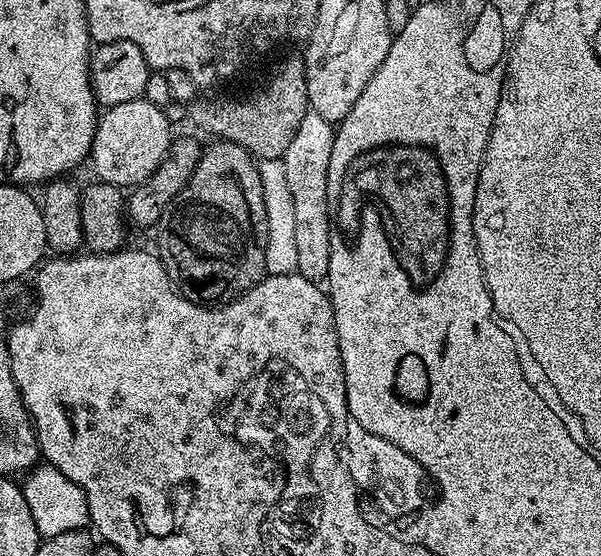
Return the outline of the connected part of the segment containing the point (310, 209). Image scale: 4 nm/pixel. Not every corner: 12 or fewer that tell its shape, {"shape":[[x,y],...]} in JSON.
{"shape":[[309,111],[282,158],[294,199],[296,272],[330,271],[328,175],[333,122]]}

